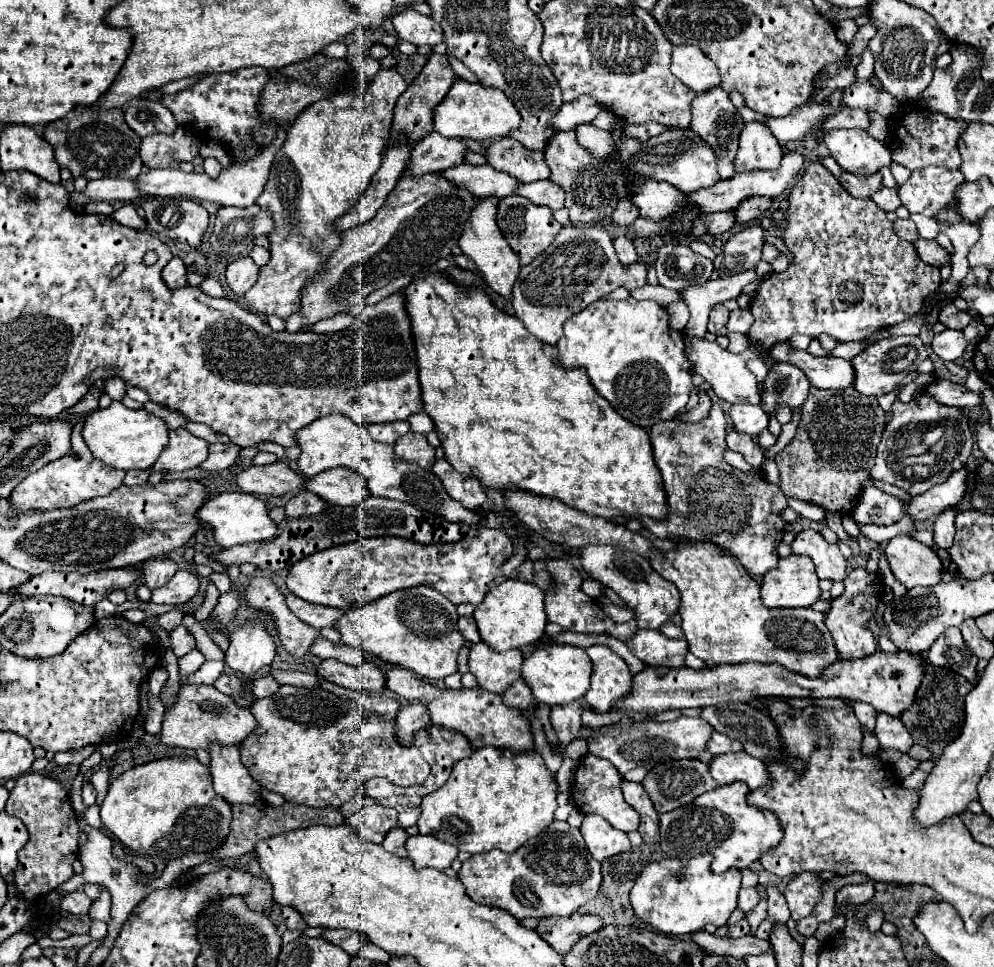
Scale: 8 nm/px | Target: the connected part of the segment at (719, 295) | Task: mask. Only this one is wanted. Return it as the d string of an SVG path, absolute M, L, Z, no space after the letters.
M754 269L730 277L710 279L704 285L684 289L682 301L690 307L690 323L694 323L694 327L688 327L688 335L704 337L708 325L708 313L714 309L714 305L724 303L726 299L736 299L742 293L742 289L752 281L756 281Z

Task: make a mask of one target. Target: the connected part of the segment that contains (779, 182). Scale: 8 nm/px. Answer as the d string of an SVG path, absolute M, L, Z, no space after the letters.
M786 153L782 157L782 163L778 169L774 171L748 171L748 173L738 173L728 181L720 181L714 187L706 187L706 189L698 189L694 193L688 195L688 205L698 207L702 213L712 213L712 211L730 211L736 209L736 205L748 197L754 195L764 195L764 197L780 197L786 193L788 185L792 183L792 179L800 173L804 163L804 157L800 153Z

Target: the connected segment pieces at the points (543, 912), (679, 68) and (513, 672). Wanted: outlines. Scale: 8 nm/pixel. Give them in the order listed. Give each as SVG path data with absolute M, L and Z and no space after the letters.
M552 821L548 829L528 839L516 853L496 849L484 855L470 855L462 863L458 879L474 903L500 907L516 919L574 913L598 895L602 883L600 863L588 853L580 831L566 821Z
M674 47L672 73L698 95L720 87L718 69L696 47Z
M482 641L470 647L468 669L476 677L478 687L490 693L502 695L516 679L520 679L520 667L522 653L518 649L496 653Z

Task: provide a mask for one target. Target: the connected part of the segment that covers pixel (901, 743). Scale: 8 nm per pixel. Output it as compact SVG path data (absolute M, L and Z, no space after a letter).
M886 713L876 715L874 735L878 737L882 749L898 749L898 751L906 753L914 745L912 737L904 729L902 721L898 717L892 717L892 715L886 715Z

